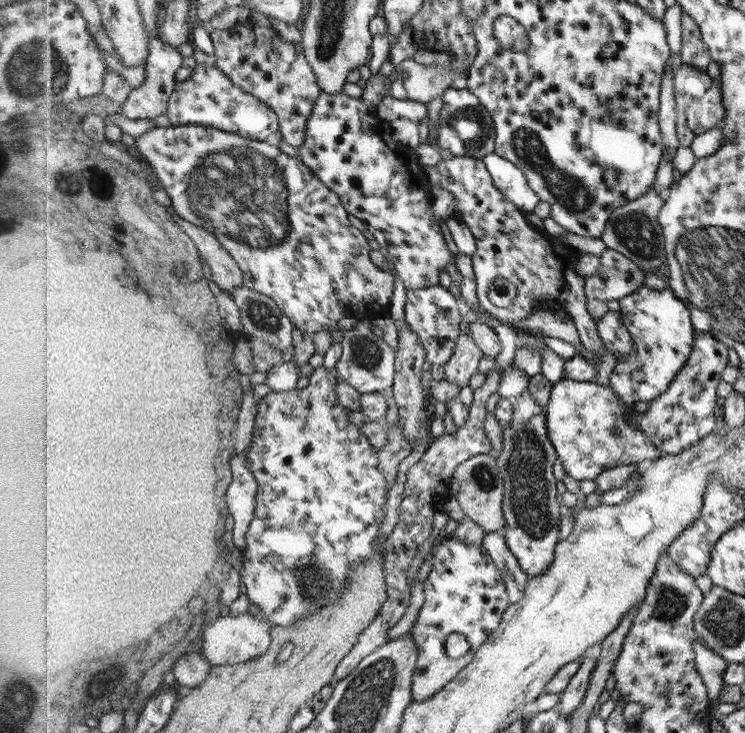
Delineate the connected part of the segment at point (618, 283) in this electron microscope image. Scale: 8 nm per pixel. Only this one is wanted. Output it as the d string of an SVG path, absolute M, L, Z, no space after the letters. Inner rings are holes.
M607 248L599 259L601 263L597 273L604 278L604 286L598 288L598 280L592 282L596 282L594 290L598 290L600 300L622 299L644 287L644 279L649 273L619 252Z

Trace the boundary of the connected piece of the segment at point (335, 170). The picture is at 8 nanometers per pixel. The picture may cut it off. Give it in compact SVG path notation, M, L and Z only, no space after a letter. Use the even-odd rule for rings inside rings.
M344 91L334 94L321 92L312 116L308 118L305 142L298 147L299 158L303 158L302 161L306 163L312 173L317 175L327 187L330 187L330 190L341 195L342 202L349 209L350 214L356 216L358 220L362 220L372 239L388 250L394 270L402 279L407 292L438 285L438 275L450 262L453 262L462 274L460 294L468 307L470 306L468 311L476 316L476 321L494 325L493 316L484 308L480 308L482 305L480 305L481 300L478 299L477 279L473 271L471 256L463 252L459 252L456 256L452 255L442 232L440 232L440 225L436 224L435 216L429 209L430 190L428 190L428 184L424 180L420 180L422 170L418 168L416 153L413 148L408 146L400 148L398 141L386 142L384 134L388 136L388 129L388 126L384 126L384 120L378 120L375 111L369 109L358 98L350 98L350 95Z

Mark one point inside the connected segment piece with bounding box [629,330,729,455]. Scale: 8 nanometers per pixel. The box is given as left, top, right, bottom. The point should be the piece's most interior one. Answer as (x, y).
(678, 419)

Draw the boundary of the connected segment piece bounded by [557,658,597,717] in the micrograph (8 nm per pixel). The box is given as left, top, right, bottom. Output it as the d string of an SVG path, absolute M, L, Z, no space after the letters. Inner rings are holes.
M581 658L581 667L570 679L568 686L561 693L561 699L557 706L558 710L565 717L572 717L578 706L585 697L592 671L596 668L597 659Z

